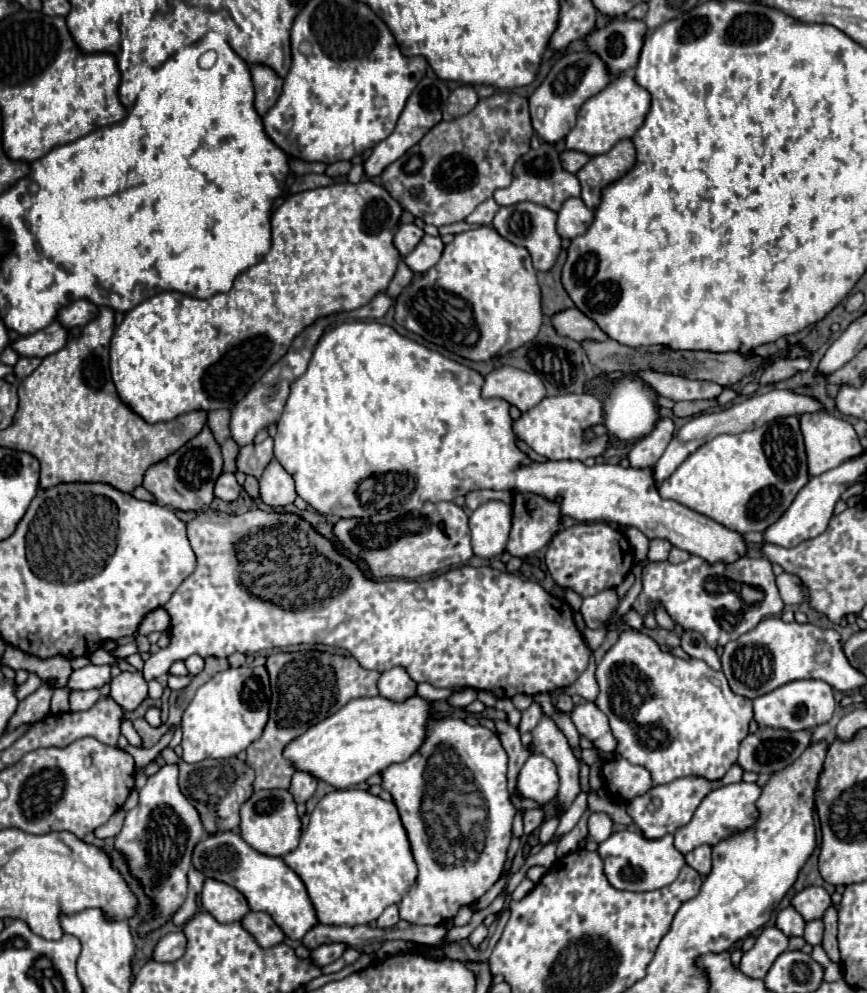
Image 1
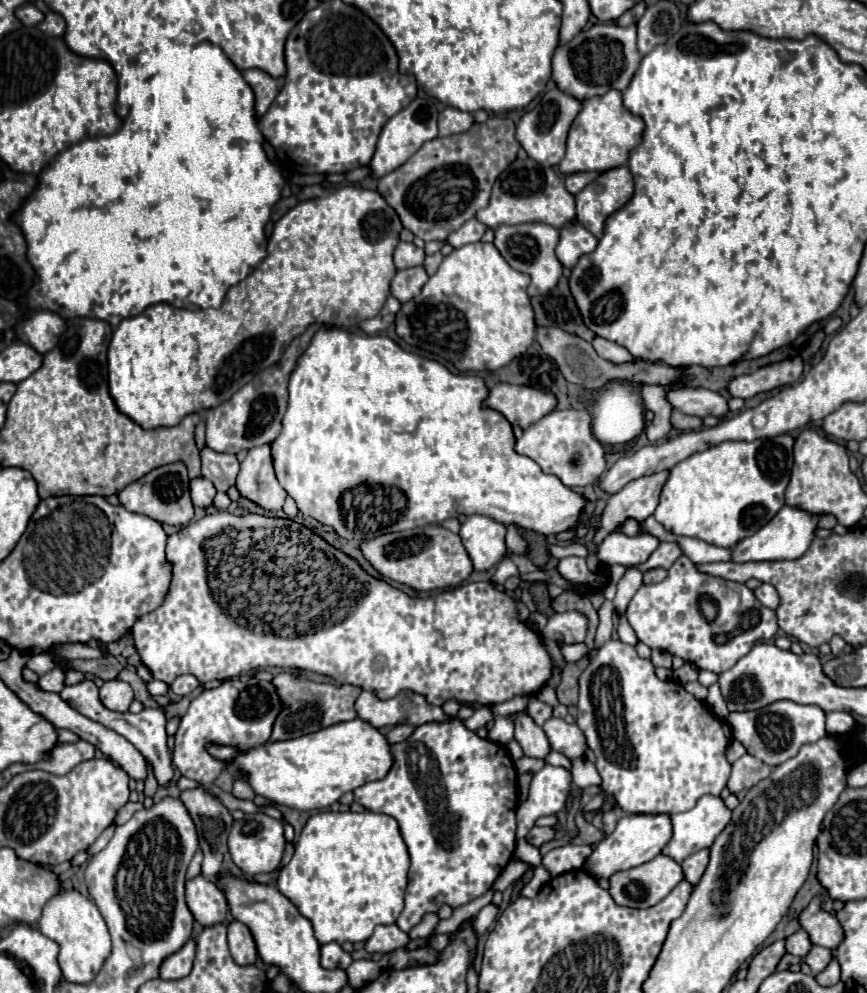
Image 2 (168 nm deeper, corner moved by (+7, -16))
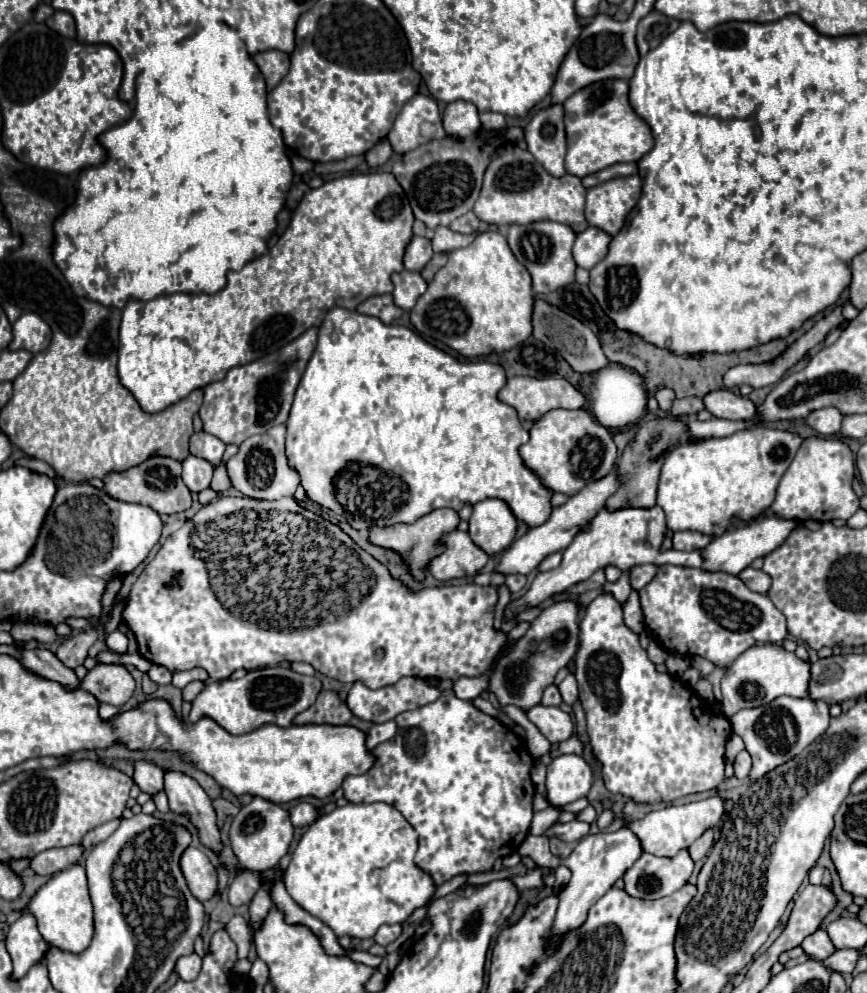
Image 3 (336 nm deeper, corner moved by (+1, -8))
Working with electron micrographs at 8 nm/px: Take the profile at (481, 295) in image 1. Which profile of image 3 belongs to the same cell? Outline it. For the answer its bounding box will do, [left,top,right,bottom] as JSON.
[409,232,535,358]

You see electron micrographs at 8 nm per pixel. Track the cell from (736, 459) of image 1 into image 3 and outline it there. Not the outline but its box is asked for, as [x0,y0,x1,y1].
[657,426,801,538]

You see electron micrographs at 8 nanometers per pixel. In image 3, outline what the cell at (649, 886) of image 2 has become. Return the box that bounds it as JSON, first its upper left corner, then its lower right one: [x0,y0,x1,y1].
[623,850,693,898]

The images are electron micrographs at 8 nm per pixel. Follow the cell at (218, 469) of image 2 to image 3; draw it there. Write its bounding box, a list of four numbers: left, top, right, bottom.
[189,432,225,468]

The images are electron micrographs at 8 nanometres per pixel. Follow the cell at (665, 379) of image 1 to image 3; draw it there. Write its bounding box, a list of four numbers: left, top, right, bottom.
[703,388,755,420]

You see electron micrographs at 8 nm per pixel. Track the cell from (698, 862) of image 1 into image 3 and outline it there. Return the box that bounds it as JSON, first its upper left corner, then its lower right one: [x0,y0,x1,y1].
[689,830,713,862]

